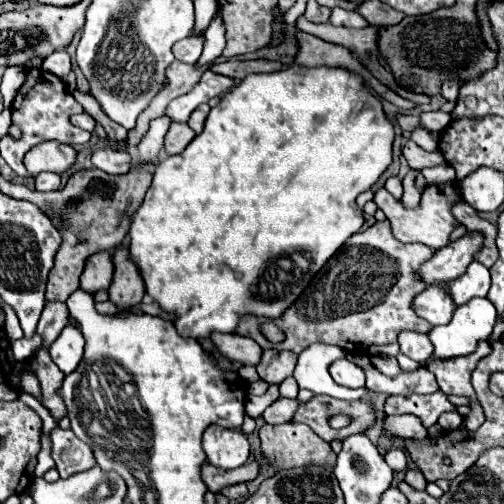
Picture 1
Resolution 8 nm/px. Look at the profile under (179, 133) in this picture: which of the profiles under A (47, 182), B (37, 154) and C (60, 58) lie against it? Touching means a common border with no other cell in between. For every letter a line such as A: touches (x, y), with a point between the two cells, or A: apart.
A: apart
B: apart
C: apart

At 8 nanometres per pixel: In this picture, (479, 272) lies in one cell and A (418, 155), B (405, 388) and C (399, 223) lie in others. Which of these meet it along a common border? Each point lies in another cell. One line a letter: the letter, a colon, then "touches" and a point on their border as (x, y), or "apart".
A: apart
B: apart
C: apart

